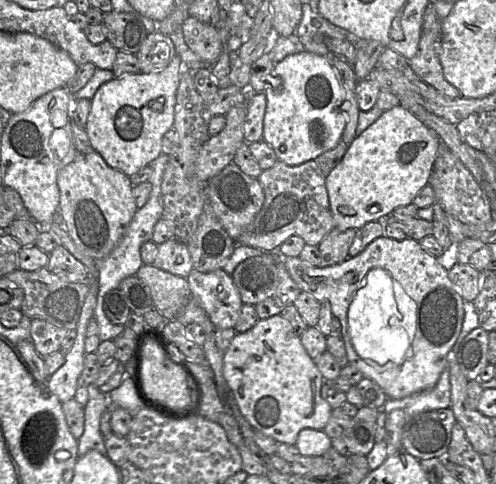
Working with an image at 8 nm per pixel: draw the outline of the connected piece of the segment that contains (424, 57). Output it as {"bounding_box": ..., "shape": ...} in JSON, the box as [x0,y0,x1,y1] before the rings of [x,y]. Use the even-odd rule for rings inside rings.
{"bounding_box":[408,31,461,98],"shape":[[[442,31],[421,33],[417,53],[408,59],[409,65],[417,76],[438,92],[449,98],[461,97],[460,91],[450,84],[443,75],[441,65]]]}

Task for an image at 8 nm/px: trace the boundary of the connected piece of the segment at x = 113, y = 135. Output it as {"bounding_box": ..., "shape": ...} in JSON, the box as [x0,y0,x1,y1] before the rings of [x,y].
{"bounding_box":[85,54,182,177],"shape":[[[176,54],[168,67],[161,72],[126,74],[99,87],[91,99],[85,130],[93,150],[99,153],[110,167],[130,177],[162,154],[162,138],[174,123],[176,93],[182,71],[182,61]]]}

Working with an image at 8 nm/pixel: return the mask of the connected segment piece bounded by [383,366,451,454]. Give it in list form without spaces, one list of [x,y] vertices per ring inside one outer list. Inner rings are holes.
[[[447,366],[436,385],[428,390],[417,392],[402,399],[388,398],[383,406],[386,413],[385,441],[390,451],[401,450],[401,438],[410,421],[419,414],[450,407],[450,370]]]

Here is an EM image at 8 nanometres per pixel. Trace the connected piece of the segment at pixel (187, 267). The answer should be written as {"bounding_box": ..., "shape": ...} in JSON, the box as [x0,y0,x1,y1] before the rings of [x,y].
{"bounding_box":[151,238,194,278],"shape":[[[177,238],[157,246],[151,266],[183,278],[194,269],[186,244]]]}

